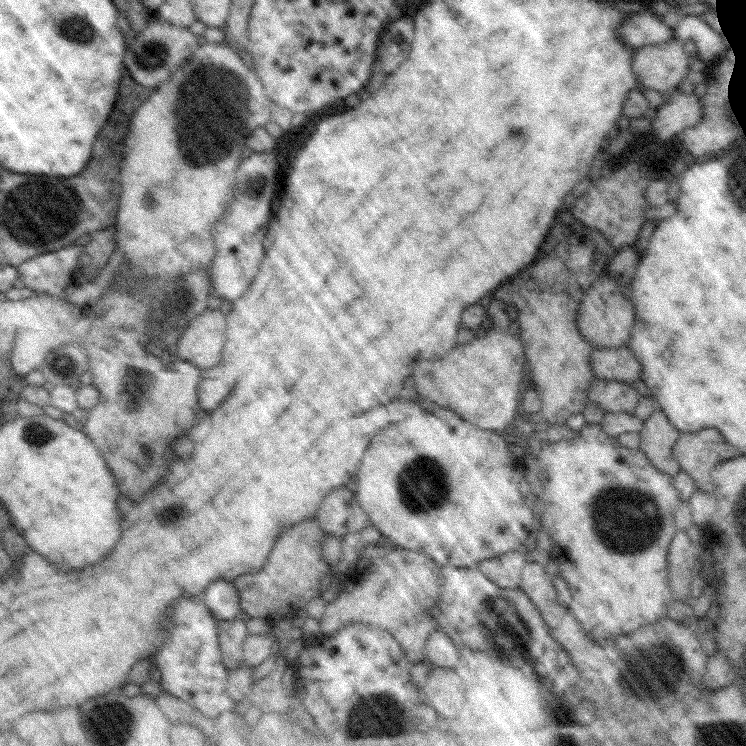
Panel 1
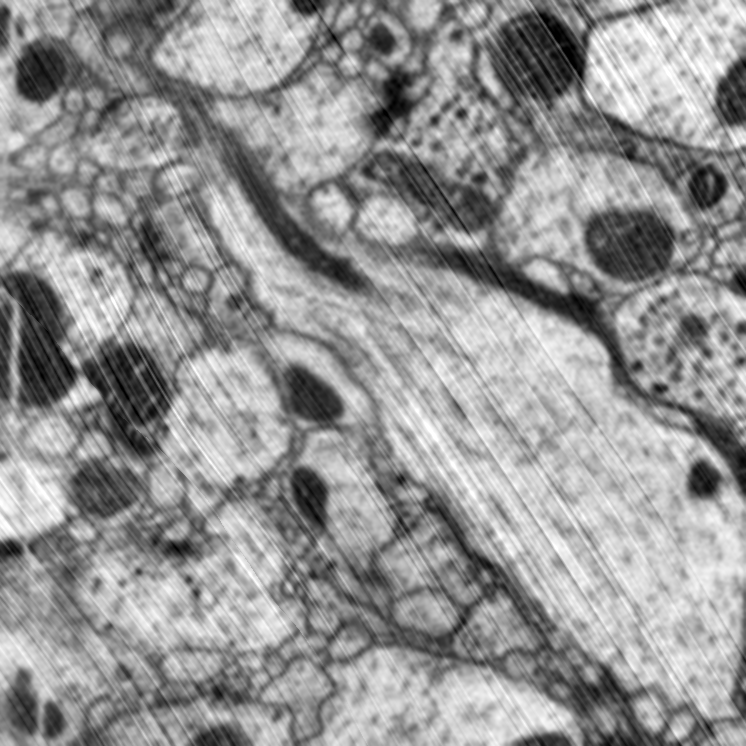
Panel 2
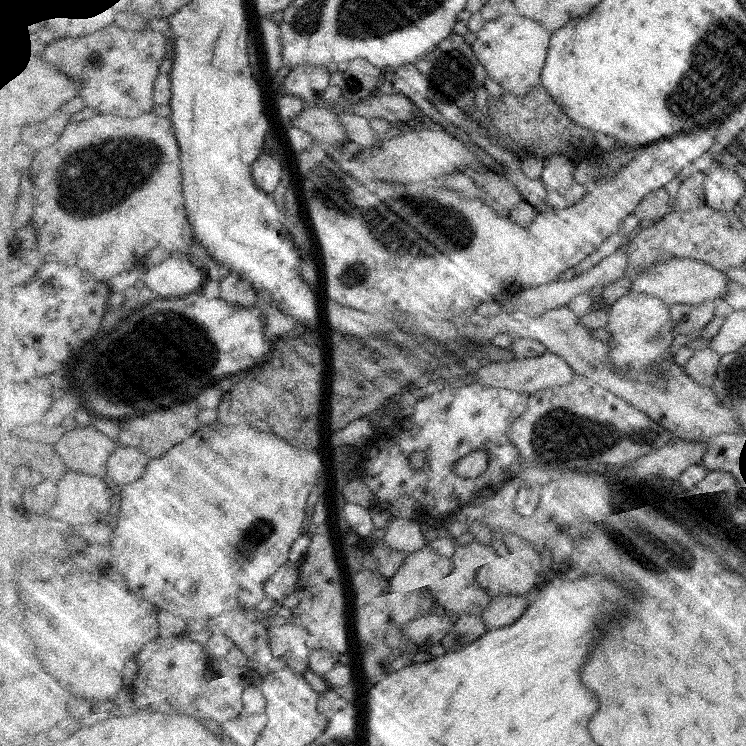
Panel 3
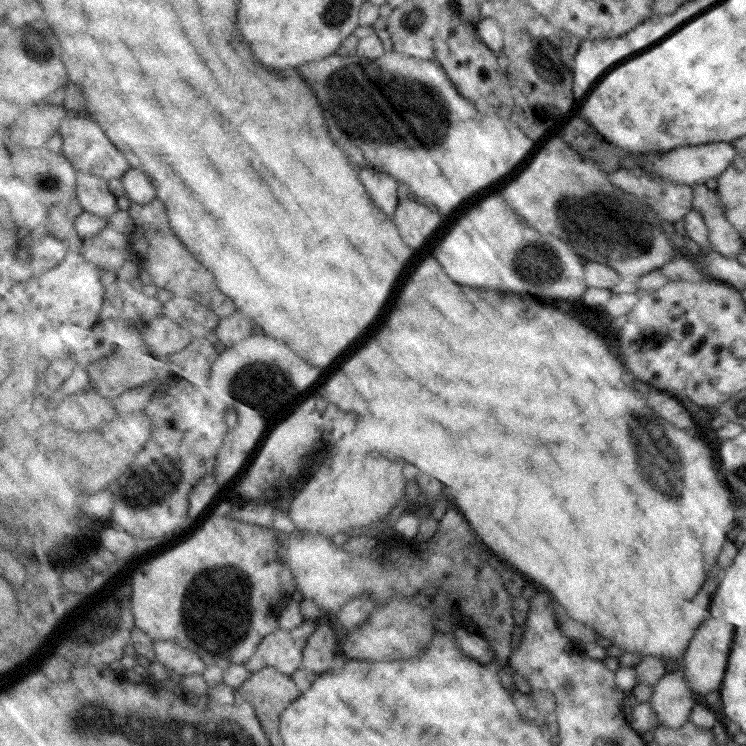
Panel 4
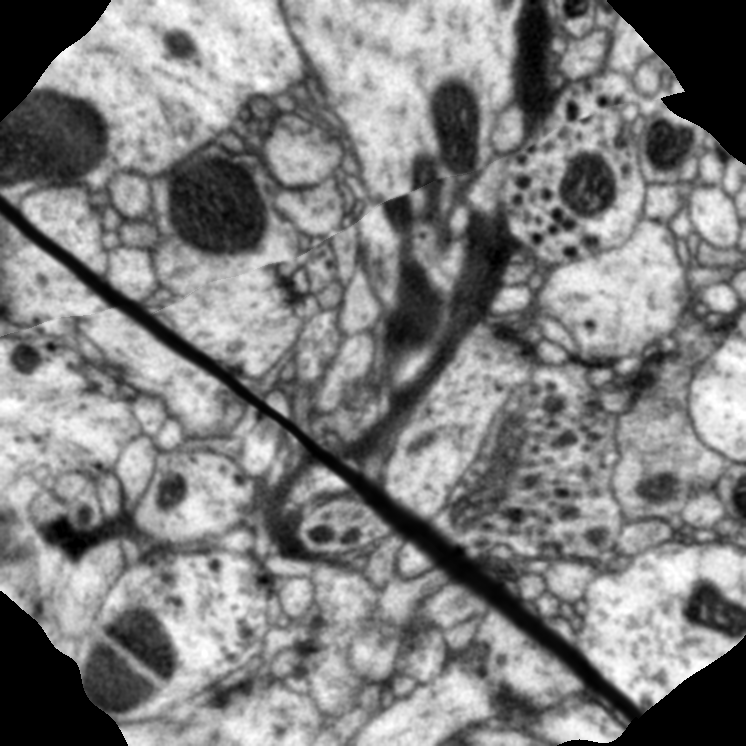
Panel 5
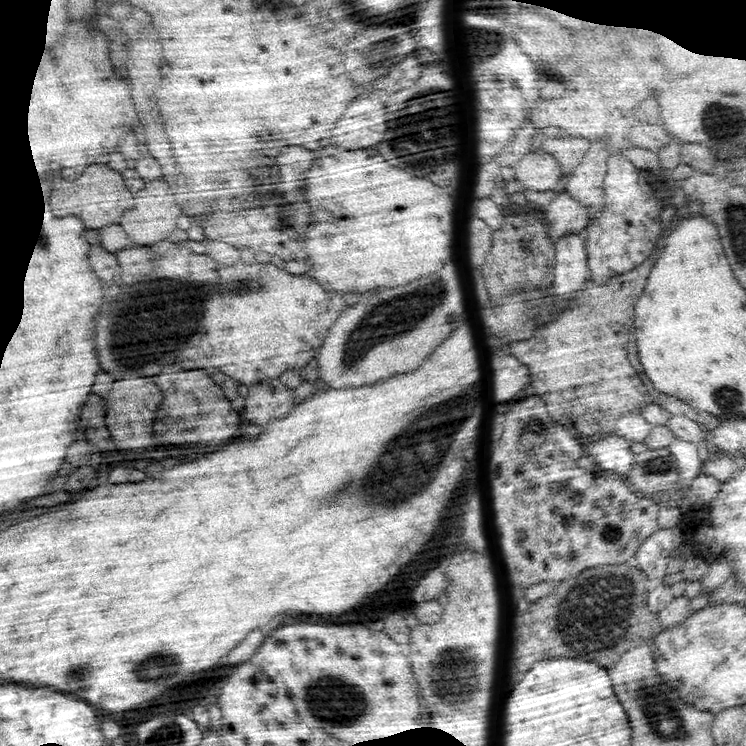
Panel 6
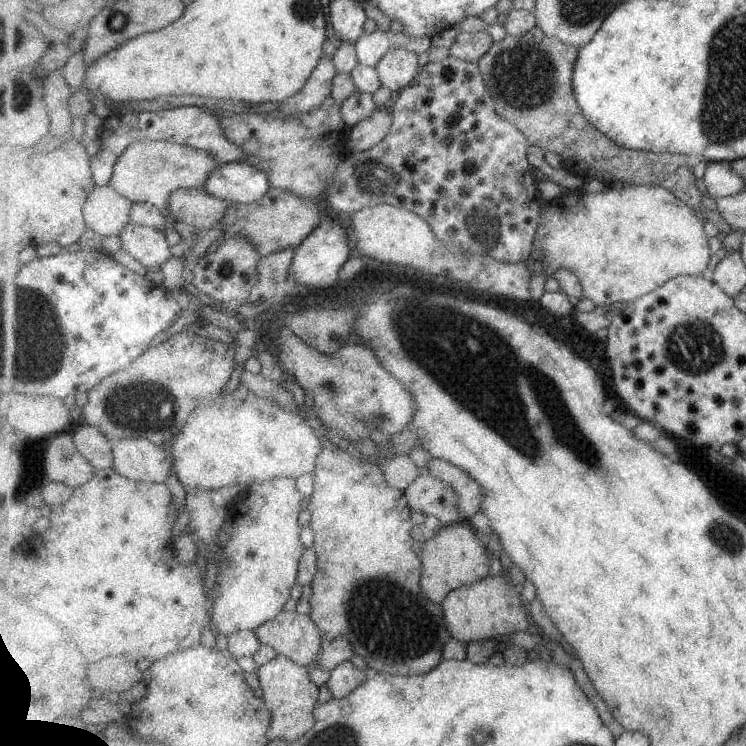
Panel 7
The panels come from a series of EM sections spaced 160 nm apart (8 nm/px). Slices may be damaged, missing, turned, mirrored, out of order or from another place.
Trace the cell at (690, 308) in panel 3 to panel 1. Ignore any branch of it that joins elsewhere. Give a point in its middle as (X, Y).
(212, 1)

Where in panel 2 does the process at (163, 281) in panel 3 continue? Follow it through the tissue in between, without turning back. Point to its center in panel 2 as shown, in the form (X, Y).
(109, 209)

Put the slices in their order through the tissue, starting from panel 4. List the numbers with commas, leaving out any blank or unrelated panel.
4, 1, 2, 6, 7, 5, 3

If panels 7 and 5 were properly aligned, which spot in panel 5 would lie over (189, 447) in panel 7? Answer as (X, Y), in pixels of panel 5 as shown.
(182, 440)

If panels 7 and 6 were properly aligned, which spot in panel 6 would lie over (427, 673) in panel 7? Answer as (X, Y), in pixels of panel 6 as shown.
(89, 348)

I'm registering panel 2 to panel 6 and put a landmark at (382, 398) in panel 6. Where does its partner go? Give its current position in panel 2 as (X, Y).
(378, 372)

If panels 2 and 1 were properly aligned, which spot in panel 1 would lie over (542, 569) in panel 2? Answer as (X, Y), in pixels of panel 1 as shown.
(548, 179)

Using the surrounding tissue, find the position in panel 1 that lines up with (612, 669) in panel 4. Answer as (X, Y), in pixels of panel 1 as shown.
(623, 122)

